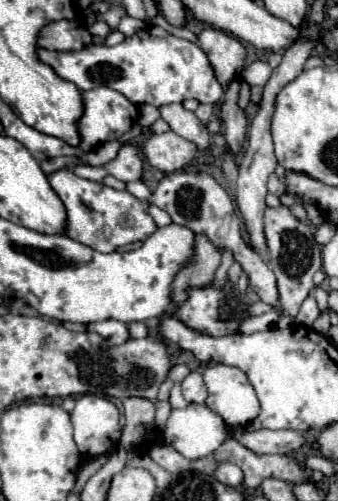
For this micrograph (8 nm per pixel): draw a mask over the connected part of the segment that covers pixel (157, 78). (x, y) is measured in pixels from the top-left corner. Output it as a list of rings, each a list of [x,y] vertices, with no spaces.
[[[145,26],[117,46],[91,44],[79,52],[39,50],[39,58],[63,80],[77,84],[79,90],[109,86],[137,106],[151,104],[159,108],[187,98],[195,98],[201,104],[217,104],[223,96],[223,86],[219,84],[207,54],[197,44],[177,38],[159,26]]]

